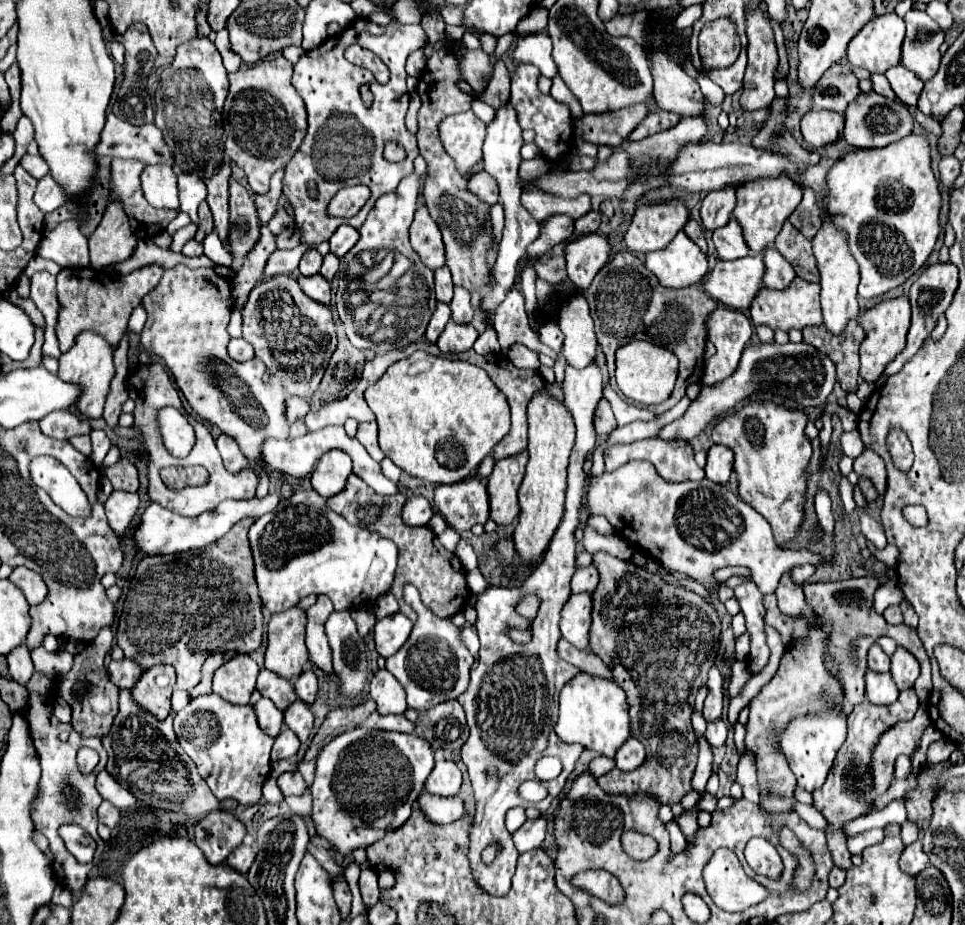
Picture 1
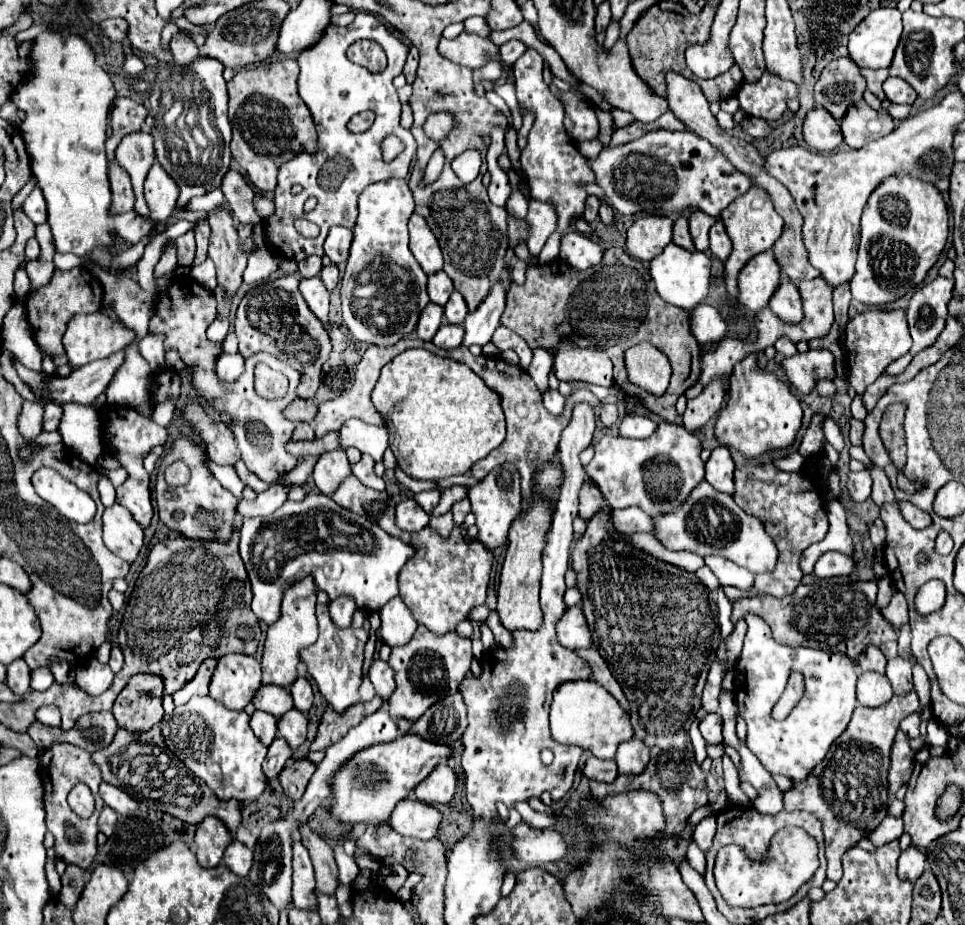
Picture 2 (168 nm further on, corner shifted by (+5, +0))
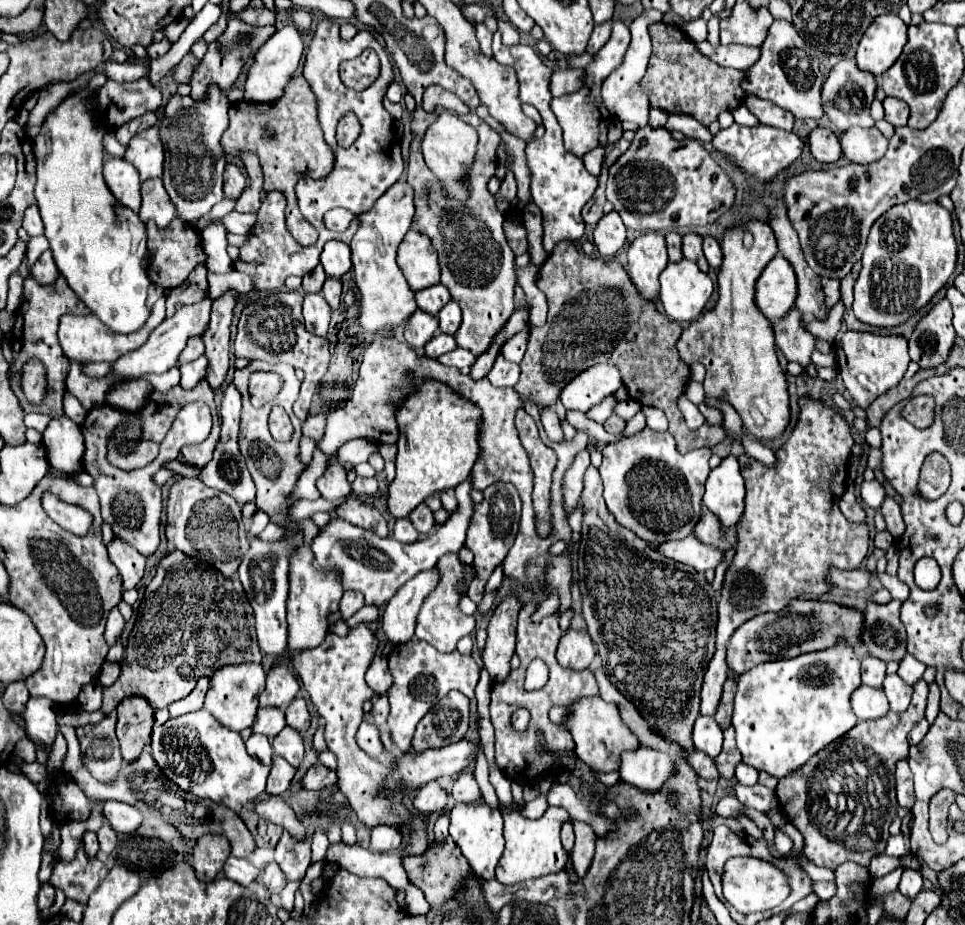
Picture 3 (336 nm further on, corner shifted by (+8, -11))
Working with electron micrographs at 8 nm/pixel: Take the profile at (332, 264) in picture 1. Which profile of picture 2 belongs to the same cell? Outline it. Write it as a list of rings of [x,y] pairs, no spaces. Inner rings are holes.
[[[331,265],[331,267],[323,267],[323,271],[321,271],[321,279],[323,279],[325,287],[327,287],[329,291],[333,291],[333,289],[337,287],[337,283],[339,283],[339,269],[337,269],[335,265]]]

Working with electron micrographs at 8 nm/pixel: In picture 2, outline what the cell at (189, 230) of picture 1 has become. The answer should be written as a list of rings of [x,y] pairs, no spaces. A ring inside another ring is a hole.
[[[169,245],[169,249],[165,249],[165,253],[161,255],[161,261],[155,267],[155,279],[171,273],[175,267],[177,267],[177,257],[173,253],[173,245]]]

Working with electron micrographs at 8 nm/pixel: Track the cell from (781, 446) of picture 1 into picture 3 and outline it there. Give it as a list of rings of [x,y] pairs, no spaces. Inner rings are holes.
[[[748,220],[746,228],[754,236],[750,248],[742,242],[742,226],[734,226],[724,234],[724,262],[718,272],[720,298],[708,314],[686,326],[678,342],[678,352],[686,364],[702,362],[706,366],[706,394],[730,402],[742,416],[746,432],[758,440],[776,440],[790,422],[790,398],[784,372],[776,358],[772,324],[754,306],[754,284],[762,268],[778,254],[778,244],[766,222]]]

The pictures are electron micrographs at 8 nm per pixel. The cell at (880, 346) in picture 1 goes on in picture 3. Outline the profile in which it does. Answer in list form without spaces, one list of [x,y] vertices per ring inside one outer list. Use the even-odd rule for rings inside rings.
[[[844,332],[840,338],[842,354],[838,356],[838,374],[842,376],[856,406],[870,406],[880,394],[894,388],[910,362],[908,342],[904,336],[880,336],[870,332]]]

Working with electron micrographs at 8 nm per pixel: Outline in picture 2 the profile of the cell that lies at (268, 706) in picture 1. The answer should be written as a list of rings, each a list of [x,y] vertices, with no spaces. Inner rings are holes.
[[[255,711],[251,717],[251,729],[253,729],[255,737],[263,745],[269,747],[273,743],[273,739],[277,737],[277,719],[273,719],[273,715],[269,715],[269,713]]]

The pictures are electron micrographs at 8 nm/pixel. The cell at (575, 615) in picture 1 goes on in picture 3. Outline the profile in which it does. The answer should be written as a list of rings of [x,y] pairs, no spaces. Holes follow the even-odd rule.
[[[568,628],[558,644],[558,662],[570,670],[584,670],[596,656],[594,642],[590,640],[588,632]]]

